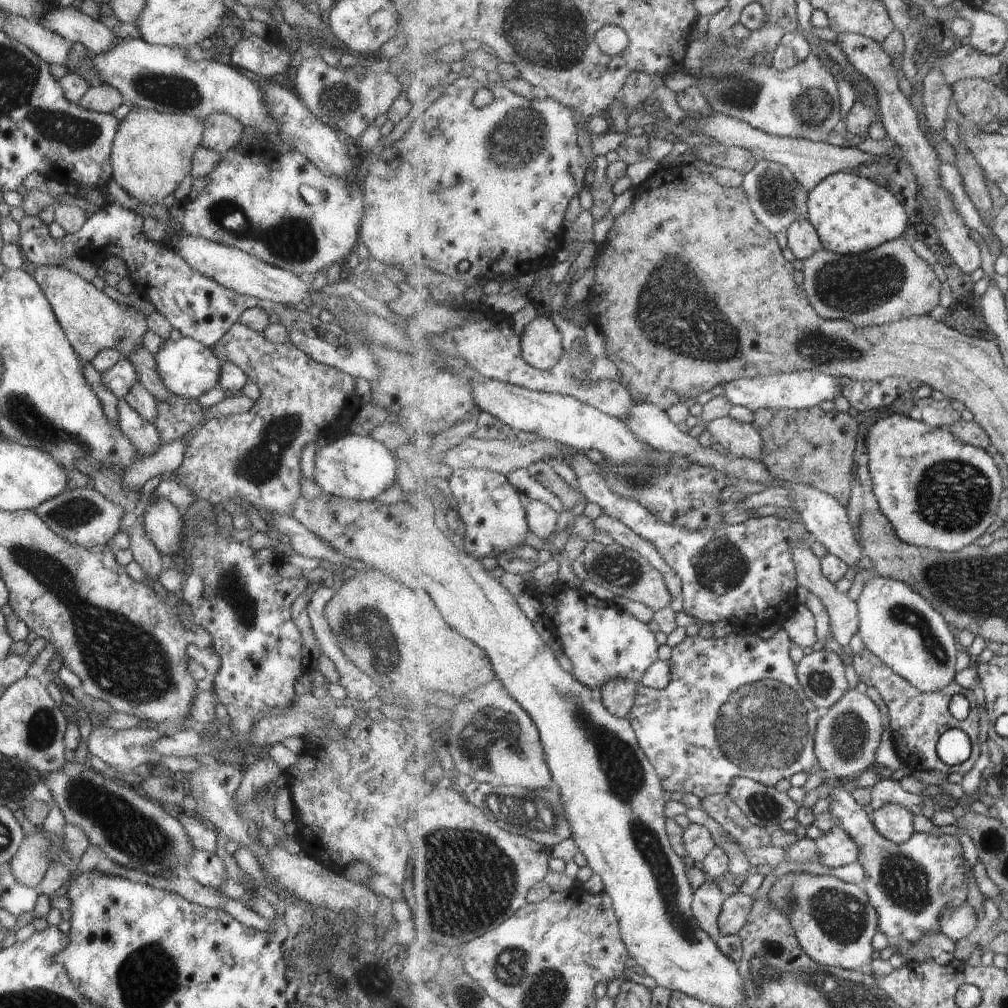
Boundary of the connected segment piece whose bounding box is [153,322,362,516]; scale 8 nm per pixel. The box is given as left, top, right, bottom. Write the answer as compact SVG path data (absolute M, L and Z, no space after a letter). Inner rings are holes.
M239 322L210 348L219 358L233 356L233 360L259 362L259 376L267 376L267 384L259 384L261 394L246 412L209 420L203 420L203 408L197 406L196 400L171 395L157 402L157 418L153 424L161 443L179 436L187 438L183 460L168 478L211 504L239 497L250 502L258 512L291 516L293 504L301 496L298 482L301 450L309 442L315 442L321 430L347 422L355 406L361 406L354 390L355 378L315 362L290 341L269 342L261 332L249 330Z

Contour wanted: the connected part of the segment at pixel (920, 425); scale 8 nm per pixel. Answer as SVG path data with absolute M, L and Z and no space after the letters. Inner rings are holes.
M891 414L874 423L866 446L873 492L880 511L889 518L897 535L906 544L956 552L981 538L996 520L999 501L1004 494L1003 478L995 460L983 448L966 444L947 428L935 427L901 414Z

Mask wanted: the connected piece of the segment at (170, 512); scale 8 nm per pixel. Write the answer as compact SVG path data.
M158 497L156 502L143 513L141 520L147 540L157 548L161 556L167 556L179 550L181 544L181 511L167 498Z

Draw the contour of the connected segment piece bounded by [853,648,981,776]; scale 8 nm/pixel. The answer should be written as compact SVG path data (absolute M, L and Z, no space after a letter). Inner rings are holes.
M867 648L853 655L853 665L858 676L858 680L865 683L867 687L873 687L880 693L883 701L886 703L890 719L890 731L897 742L895 747L903 763L912 769L912 771L941 772L941 774L950 775L959 773L962 776L969 774L979 760L981 754L981 738L979 738L979 704L972 688L965 689L959 686L957 682L945 686L943 691L925 693L919 688L915 688L911 682L905 680L896 674L879 658ZM955 694L963 695L970 704L970 713L964 720L957 720L949 712L951 698ZM952 729L960 729L969 734L972 743L972 756L963 764L951 766L945 764L937 753L937 746L941 736Z

